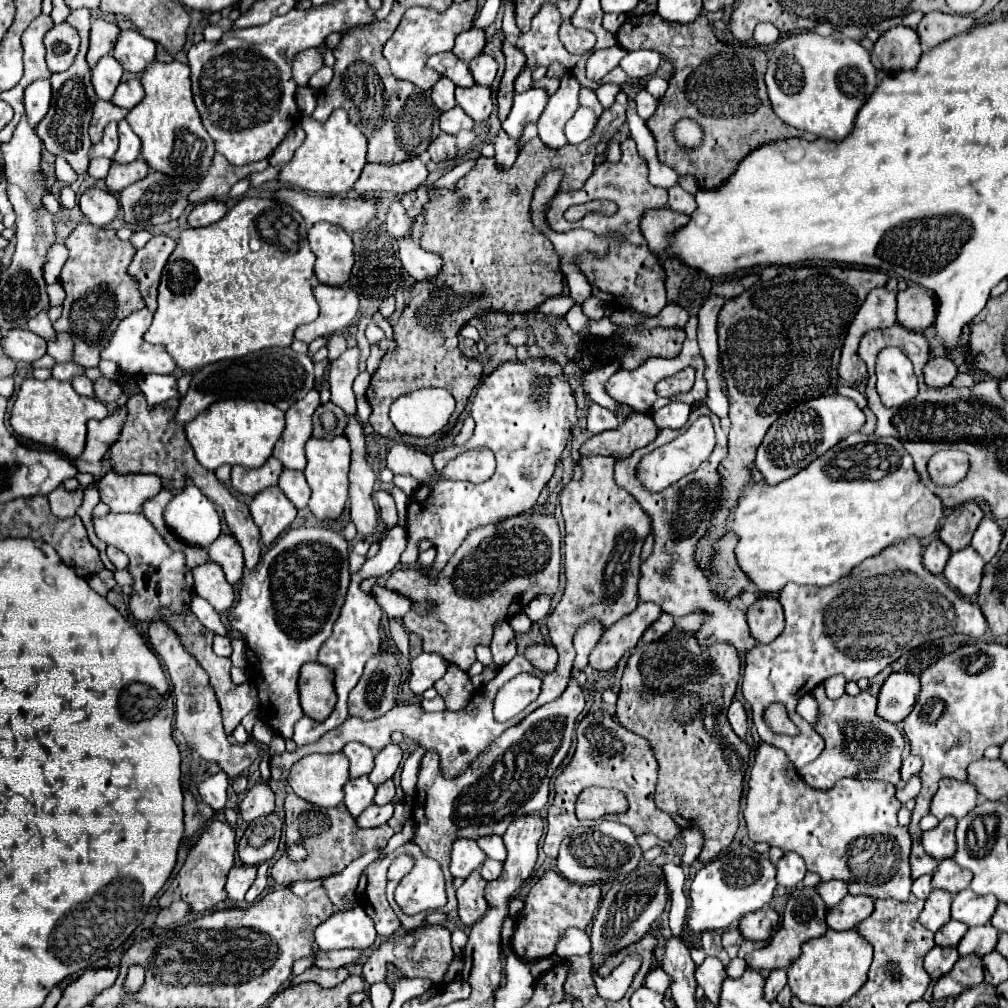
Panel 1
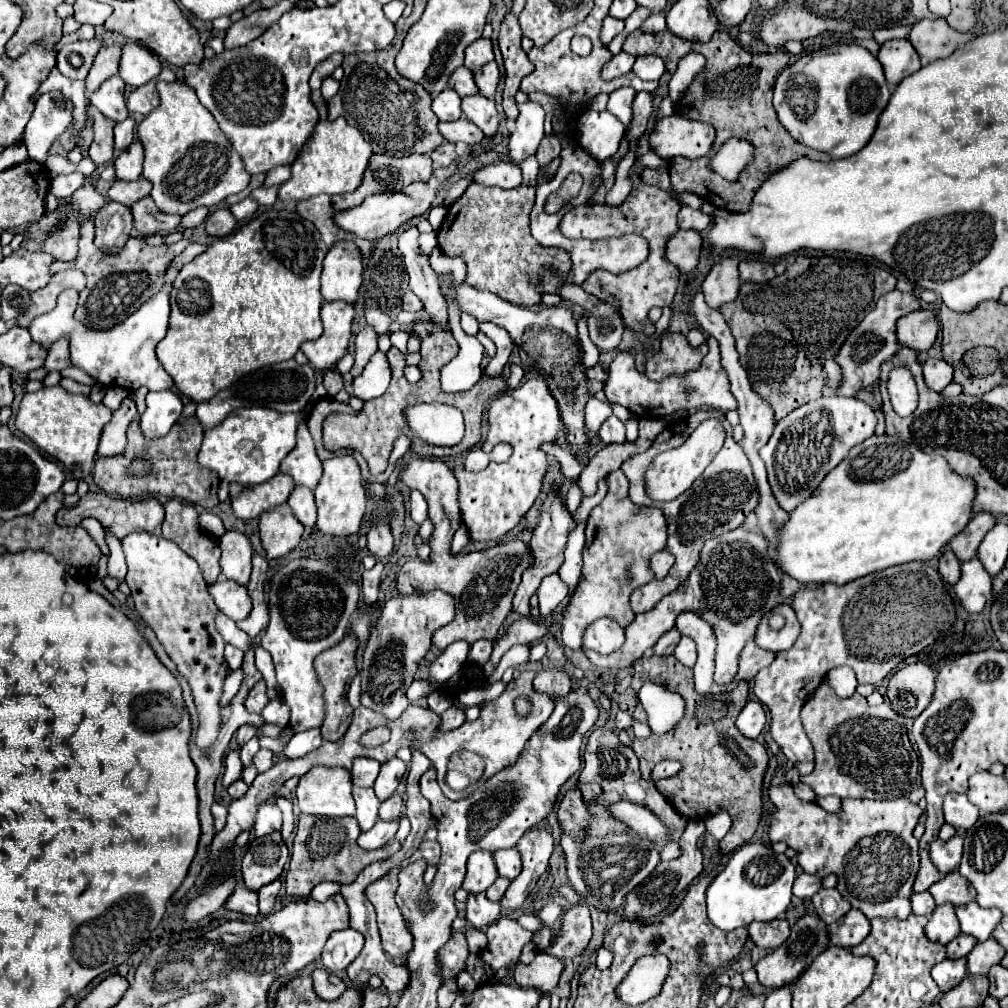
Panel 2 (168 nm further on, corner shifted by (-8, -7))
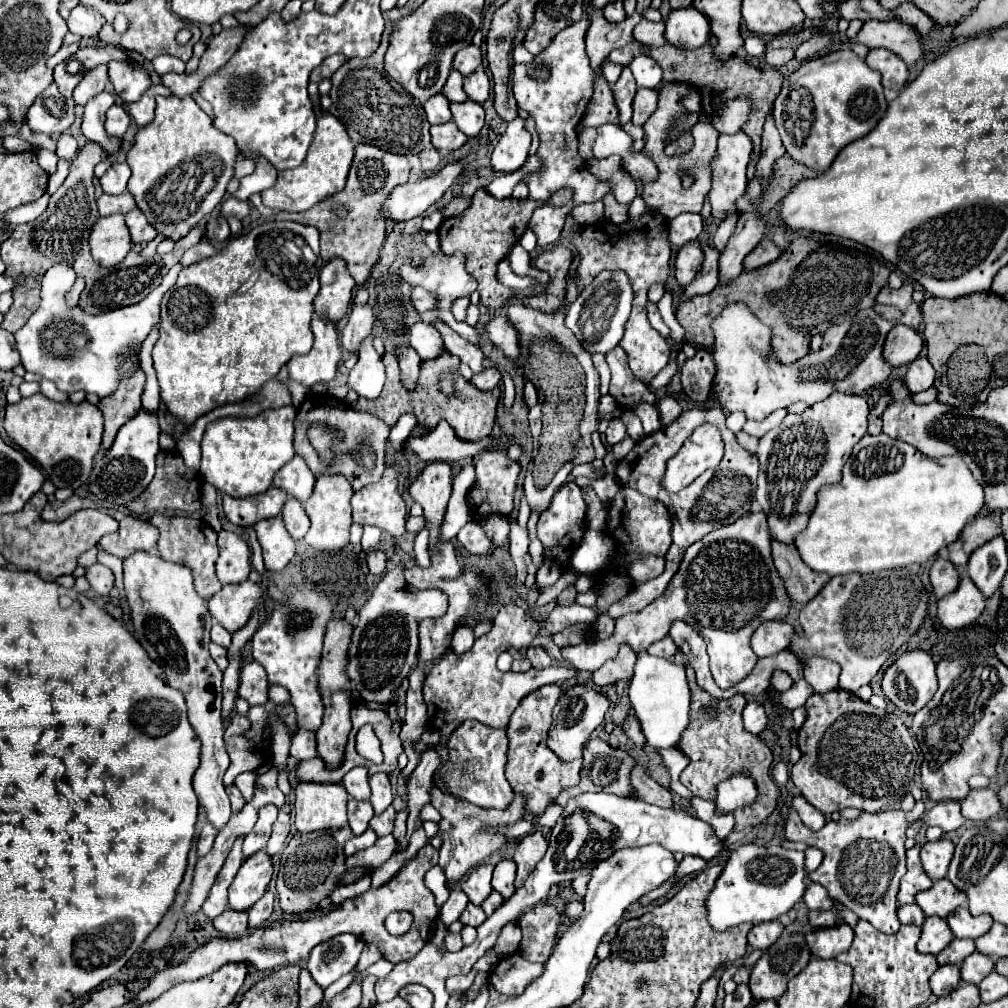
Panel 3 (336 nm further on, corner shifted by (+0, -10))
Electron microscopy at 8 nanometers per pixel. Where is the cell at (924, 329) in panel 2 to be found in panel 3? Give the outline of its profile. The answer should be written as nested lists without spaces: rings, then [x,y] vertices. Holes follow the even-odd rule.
[[[896,324],[892,332],[888,332],[884,344],[884,358],[894,368],[914,362],[920,352],[922,352],[922,336],[914,328]]]

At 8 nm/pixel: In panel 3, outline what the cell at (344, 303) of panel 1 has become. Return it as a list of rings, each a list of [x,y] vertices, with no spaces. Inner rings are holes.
[[[312,318],[314,346],[304,356],[292,356],[288,362],[290,378],[306,386],[326,384],[334,378],[340,362],[340,340],[336,324],[322,318]]]

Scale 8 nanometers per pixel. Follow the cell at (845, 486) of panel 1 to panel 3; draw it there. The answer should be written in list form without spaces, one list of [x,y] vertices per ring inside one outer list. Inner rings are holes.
[[[866,434],[844,464],[842,480],[838,484],[824,486],[818,492],[818,502],[810,514],[808,526],[794,538],[794,544],[808,568],[828,576],[850,572],[864,574],[924,564],[934,558],[940,548],[952,544],[958,538],[960,530],[978,516],[982,502],[984,490],[974,480],[964,460],[946,458],[940,462],[886,434]]]

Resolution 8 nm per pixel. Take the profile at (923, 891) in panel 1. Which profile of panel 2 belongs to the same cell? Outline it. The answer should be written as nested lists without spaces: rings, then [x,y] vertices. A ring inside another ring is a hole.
[[[922,891],[922,893],[912,893],[910,897],[910,903],[912,903],[912,913],[914,915],[930,915],[936,907],[932,895],[928,891]]]

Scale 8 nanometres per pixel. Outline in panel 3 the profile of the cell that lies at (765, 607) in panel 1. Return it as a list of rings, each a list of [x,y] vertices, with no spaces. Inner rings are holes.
[[[766,620],[756,628],[756,632],[750,638],[752,650],[758,658],[774,656],[782,652],[794,636],[794,628],[784,620]]]

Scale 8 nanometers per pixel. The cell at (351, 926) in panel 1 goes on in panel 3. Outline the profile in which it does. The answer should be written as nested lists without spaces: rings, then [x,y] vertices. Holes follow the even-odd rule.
[[[338,934],[312,948],[306,968],[310,970],[316,984],[328,988],[340,976],[354,970],[362,948],[364,940],[360,936]]]

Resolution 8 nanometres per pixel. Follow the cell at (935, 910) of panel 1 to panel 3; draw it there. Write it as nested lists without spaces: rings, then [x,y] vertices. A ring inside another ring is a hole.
[[[928,916],[922,924],[922,936],[918,940],[918,950],[924,954],[938,954],[952,942],[952,930],[948,922],[940,916]]]

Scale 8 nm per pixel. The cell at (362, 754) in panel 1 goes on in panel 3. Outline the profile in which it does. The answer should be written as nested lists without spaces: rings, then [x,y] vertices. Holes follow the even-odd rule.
[[[356,766],[356,768],[352,768],[352,770],[344,776],[342,784],[346,786],[346,790],[348,790],[348,794],[350,794],[352,798],[356,798],[356,800],[366,800],[366,798],[370,798],[368,768],[366,768],[366,766]]]

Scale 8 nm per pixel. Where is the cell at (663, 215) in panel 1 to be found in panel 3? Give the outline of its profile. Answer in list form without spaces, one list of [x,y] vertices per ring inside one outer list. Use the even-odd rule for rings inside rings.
[[[690,240],[684,246],[680,246],[676,256],[676,280],[680,286],[692,282],[692,278],[702,266],[702,260],[704,260],[704,252],[696,240]]]

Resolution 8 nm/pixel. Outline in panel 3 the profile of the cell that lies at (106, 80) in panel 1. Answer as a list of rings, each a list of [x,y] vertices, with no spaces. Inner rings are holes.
[[[100,92],[94,98],[90,98],[84,106],[84,120],[82,120],[82,134],[88,140],[94,140],[104,146],[108,154],[118,152],[120,140],[108,138],[104,130],[104,120],[106,120],[106,110],[114,104],[114,96],[110,92]]]

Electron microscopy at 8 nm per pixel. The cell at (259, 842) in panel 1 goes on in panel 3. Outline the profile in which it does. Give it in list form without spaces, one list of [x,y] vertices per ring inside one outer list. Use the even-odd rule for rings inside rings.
[[[264,850],[246,858],[230,886],[230,908],[250,910],[250,906],[264,896],[272,880],[272,874],[272,858]]]

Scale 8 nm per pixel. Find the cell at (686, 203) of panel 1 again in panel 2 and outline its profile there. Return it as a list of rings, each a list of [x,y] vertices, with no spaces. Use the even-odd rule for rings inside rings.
[[[682,207],[678,213],[678,225],[680,229],[694,229],[694,231],[704,231],[710,225],[710,217],[704,215],[700,209],[692,207]]]

